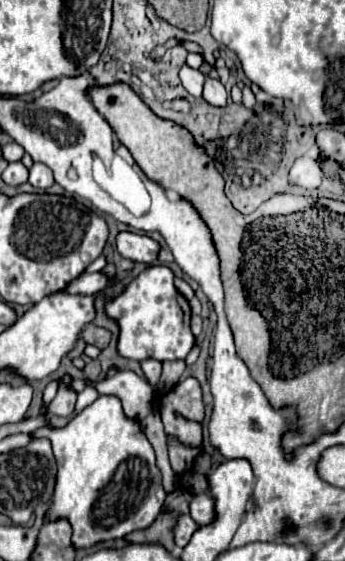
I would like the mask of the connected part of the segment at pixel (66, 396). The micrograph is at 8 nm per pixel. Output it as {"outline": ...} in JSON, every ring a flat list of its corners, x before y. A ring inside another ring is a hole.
{"outline":[[64,375,64,377,62,377,62,383,60,383,58,395,54,397,54,401,52,401,52,403,48,405,48,409,46,409,46,417,52,417,52,415,70,417,70,415,74,413,74,407,76,407,76,393,66,387,68,381,70,381,70,377]]}

